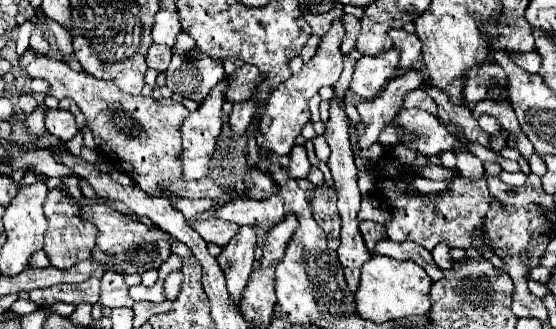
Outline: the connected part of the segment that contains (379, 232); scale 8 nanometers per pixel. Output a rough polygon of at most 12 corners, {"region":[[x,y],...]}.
{"region":[[361,222],[359,230],[367,248],[375,248],[387,238],[385,226],[377,222]]}

